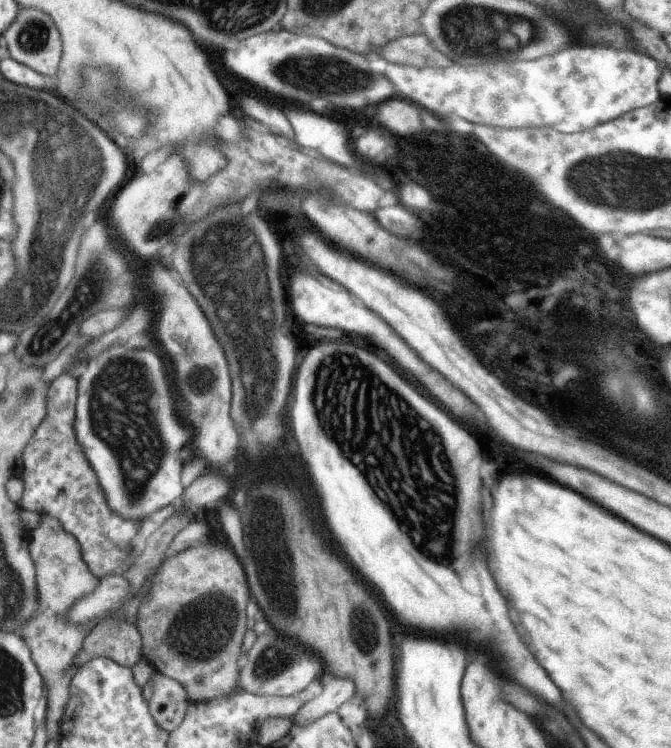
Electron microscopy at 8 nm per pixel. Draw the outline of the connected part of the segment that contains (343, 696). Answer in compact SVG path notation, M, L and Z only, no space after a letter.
M327 672L321 676L321 680L323 680L321 693L302 704L294 714L294 722L297 725L309 724L316 718L335 711L354 692L354 684L349 679L340 679Z

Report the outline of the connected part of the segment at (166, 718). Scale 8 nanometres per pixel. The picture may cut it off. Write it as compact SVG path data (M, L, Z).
M155 667L149 678L153 691L149 701L151 714L163 728L171 732L186 716L191 700L179 682L164 675Z

